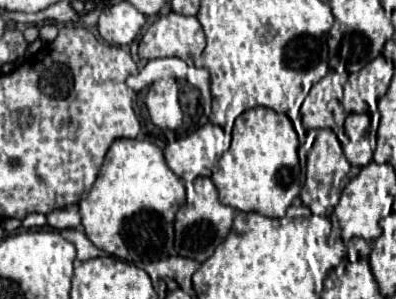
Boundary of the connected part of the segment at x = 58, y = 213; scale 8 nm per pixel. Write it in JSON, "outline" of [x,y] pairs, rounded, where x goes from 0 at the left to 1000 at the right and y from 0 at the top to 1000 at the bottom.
{"outline":[[[174,686],[164,699],[139,699],[119,719],[119,746],[134,766],[194,766],[205,753],[205,726],[199,726],[199,692],[194,686]]]}

